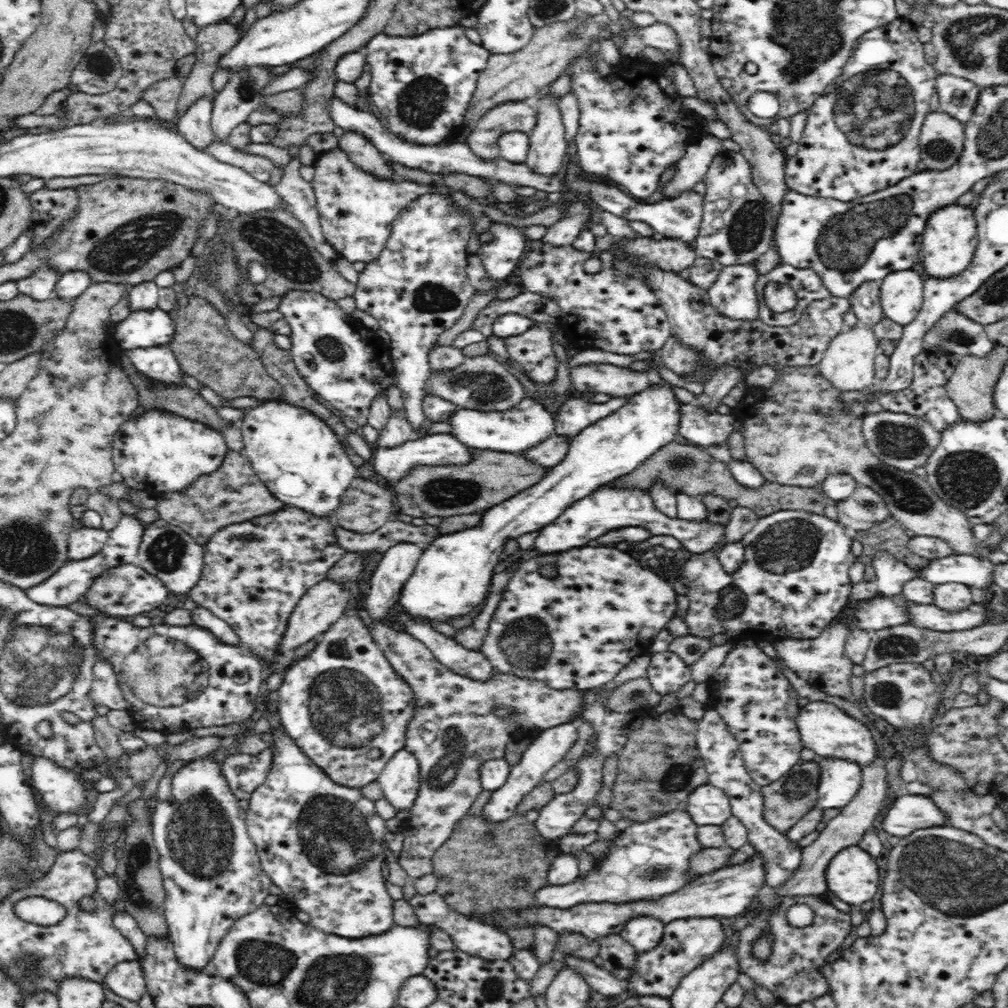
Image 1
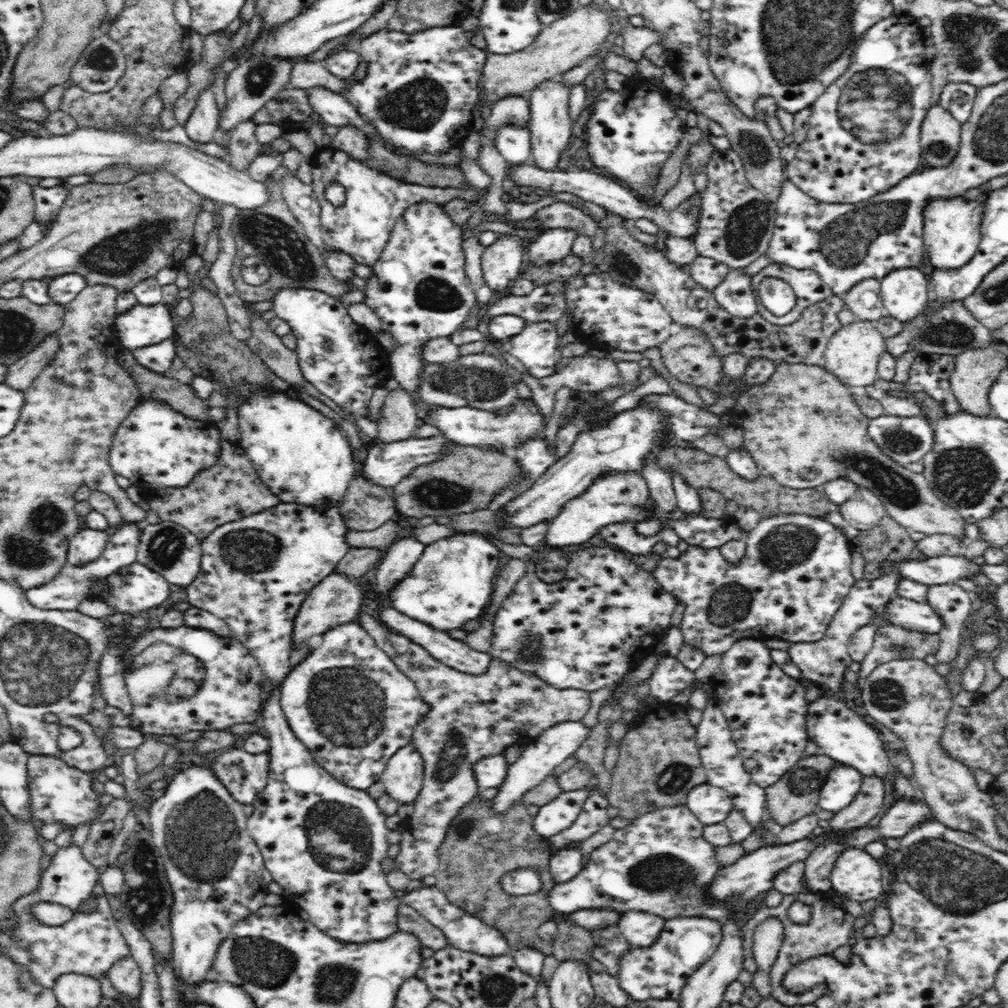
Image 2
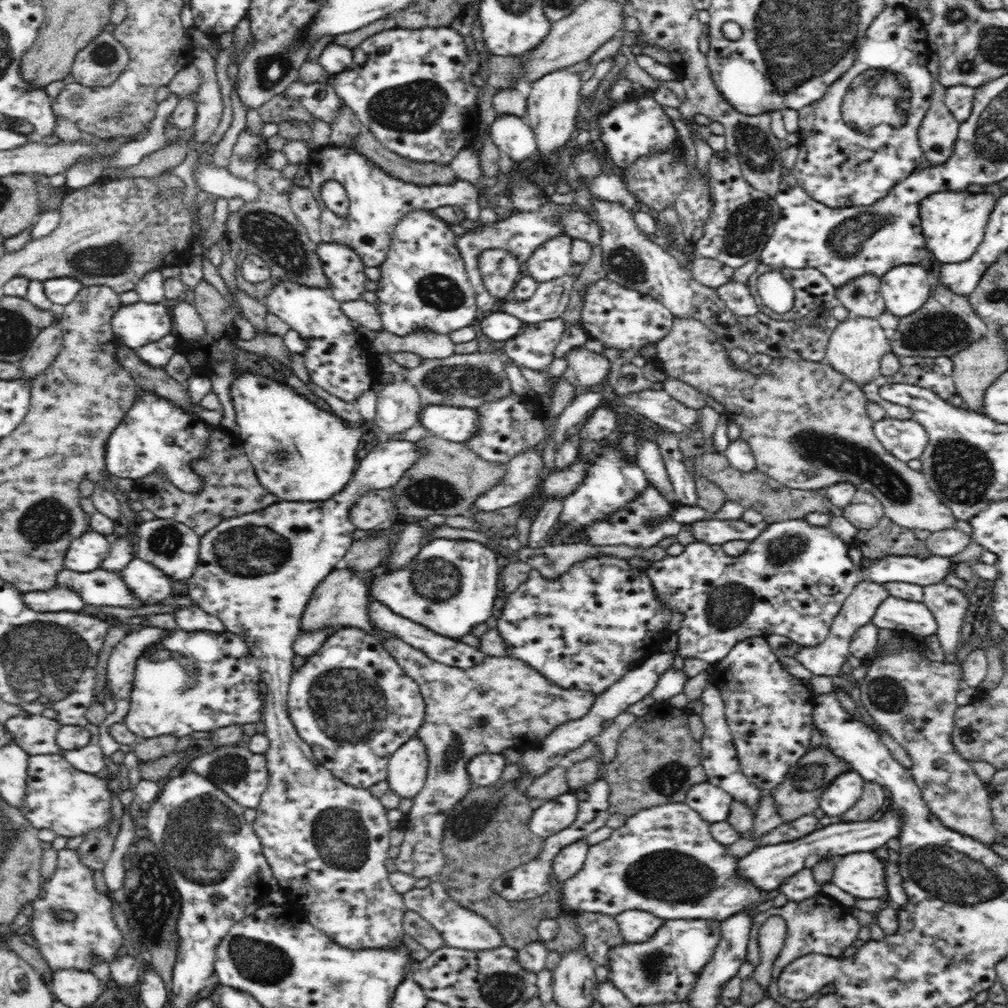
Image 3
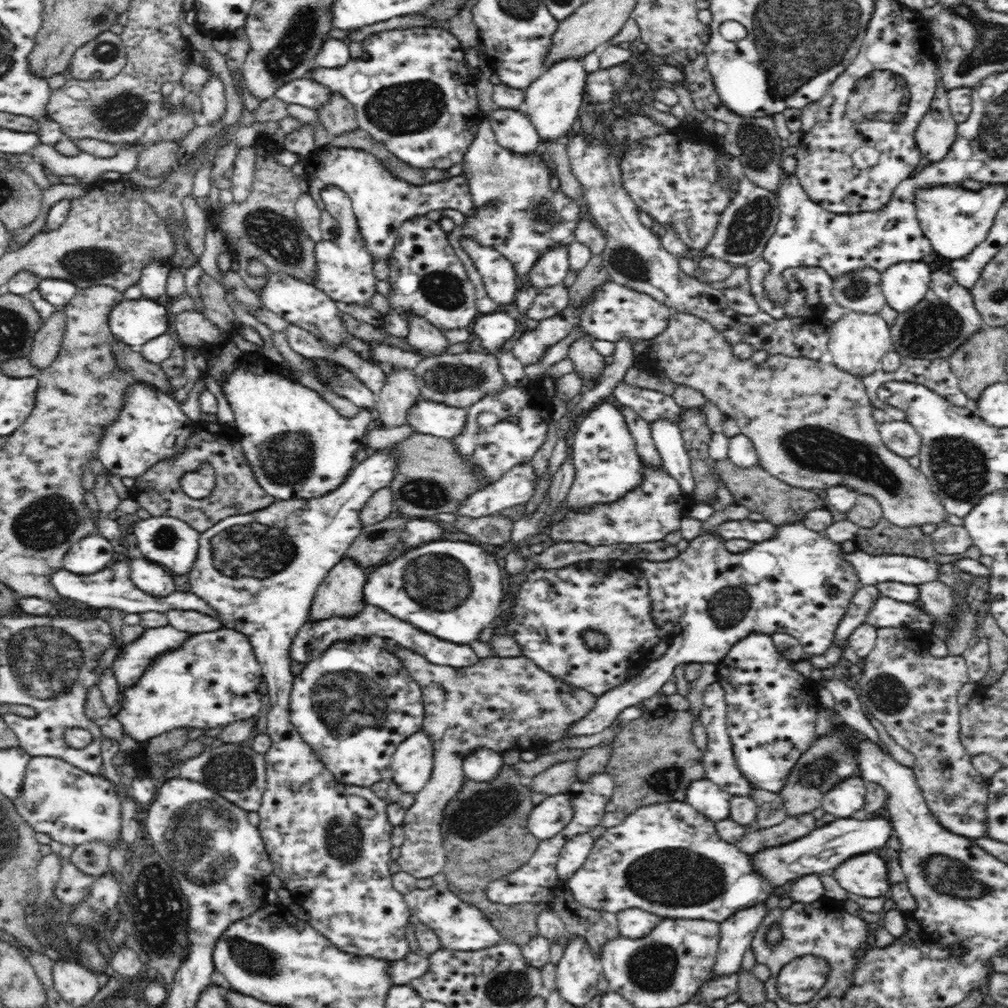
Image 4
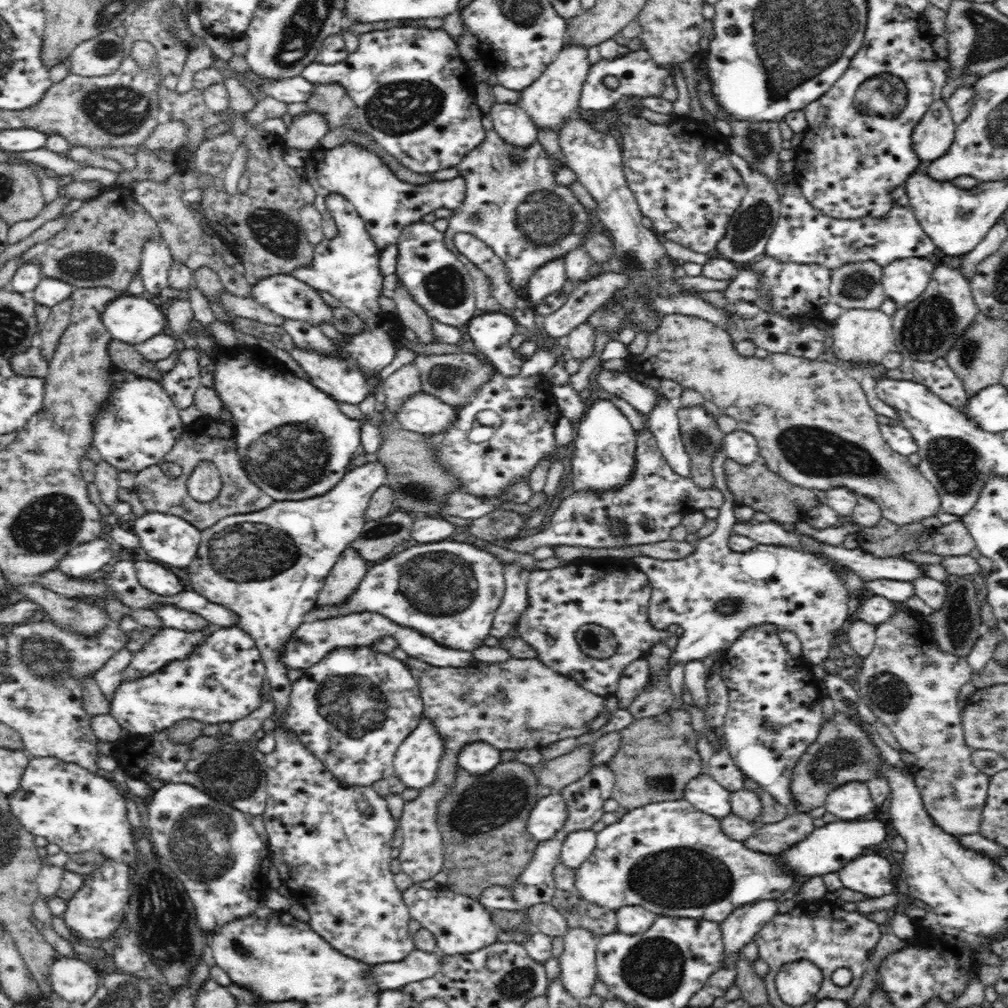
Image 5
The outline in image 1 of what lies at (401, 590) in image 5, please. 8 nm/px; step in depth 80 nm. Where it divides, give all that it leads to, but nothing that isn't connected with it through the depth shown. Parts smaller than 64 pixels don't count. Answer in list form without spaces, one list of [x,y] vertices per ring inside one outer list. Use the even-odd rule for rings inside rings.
[[[668,382],[649,386],[642,392],[631,395],[616,412],[587,426],[570,441],[569,448],[562,460],[548,469],[544,478],[534,486],[521,490],[508,500],[482,512],[477,525],[455,533],[439,535],[429,545],[424,546],[422,556],[415,566],[412,577],[404,583],[399,604],[410,616],[421,617],[424,621],[444,622],[454,618],[473,617],[488,598],[493,574],[499,570],[503,560],[502,550],[510,538],[536,532],[543,526],[552,524],[564,510],[574,502],[592,494],[598,486],[610,483],[618,477],[631,473],[657,450],[674,441],[681,441],[678,433],[680,424],[680,401],[674,395]]]

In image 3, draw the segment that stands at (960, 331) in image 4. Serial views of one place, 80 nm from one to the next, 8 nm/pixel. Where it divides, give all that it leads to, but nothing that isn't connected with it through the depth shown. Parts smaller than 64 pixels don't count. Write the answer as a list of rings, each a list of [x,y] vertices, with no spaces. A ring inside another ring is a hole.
[[[936,283],[931,288],[928,300],[914,314],[899,319],[899,324],[889,333],[891,352],[901,357],[953,357],[972,342],[984,338],[988,332],[981,319],[963,294],[954,294],[949,288]]]

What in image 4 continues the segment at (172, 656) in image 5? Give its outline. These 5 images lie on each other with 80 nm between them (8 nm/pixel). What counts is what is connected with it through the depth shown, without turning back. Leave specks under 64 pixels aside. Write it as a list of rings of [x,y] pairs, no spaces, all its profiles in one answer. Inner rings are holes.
[[[170,625],[159,628],[148,628],[138,640],[122,645],[111,669],[117,678],[119,694],[128,686],[134,686],[144,674],[146,667],[156,662],[160,656],[170,650],[178,650],[192,634],[181,632]]]

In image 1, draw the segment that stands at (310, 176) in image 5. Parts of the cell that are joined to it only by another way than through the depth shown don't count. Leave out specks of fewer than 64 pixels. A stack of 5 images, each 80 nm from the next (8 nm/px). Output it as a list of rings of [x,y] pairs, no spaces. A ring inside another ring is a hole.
[[[338,147],[317,156],[312,166],[314,177],[311,181],[311,186],[314,186],[313,191],[317,200],[317,209],[320,212],[319,219],[324,239],[327,244],[330,244],[334,248],[334,251],[352,263],[369,263],[378,258],[378,255],[386,247],[388,238],[391,236],[392,223],[409,202],[426,193],[442,193],[442,195],[451,196],[453,192],[452,189],[446,186],[436,187],[434,189],[430,185],[422,185],[410,180],[390,181],[380,179],[380,177],[376,177],[356,167],[350,161],[348,153],[344,153],[344,150]]]

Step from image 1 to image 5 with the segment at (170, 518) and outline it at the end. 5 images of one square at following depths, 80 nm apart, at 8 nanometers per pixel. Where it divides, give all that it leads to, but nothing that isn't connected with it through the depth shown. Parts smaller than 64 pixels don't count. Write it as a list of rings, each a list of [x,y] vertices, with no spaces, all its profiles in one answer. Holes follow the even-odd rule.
[[[201,416],[197,421],[186,426],[184,434],[172,446],[172,450],[166,454],[164,460],[178,464],[182,468],[181,476],[176,478],[166,476],[160,465],[148,466],[137,472],[135,476],[135,485],[132,490],[138,493],[138,498],[147,512],[160,512],[182,517],[186,519],[186,522],[203,531],[228,515],[264,510],[274,501],[248,477],[243,462],[240,461],[240,455],[236,452],[235,430],[231,424],[223,423],[220,419]],[[206,465],[213,465],[219,471],[222,477],[222,488],[214,500],[198,502],[189,495],[186,480]]]

